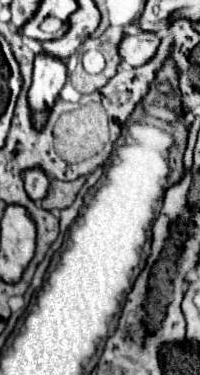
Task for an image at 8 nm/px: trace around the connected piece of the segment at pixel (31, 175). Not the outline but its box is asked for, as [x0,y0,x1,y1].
[24,169,48,201]

